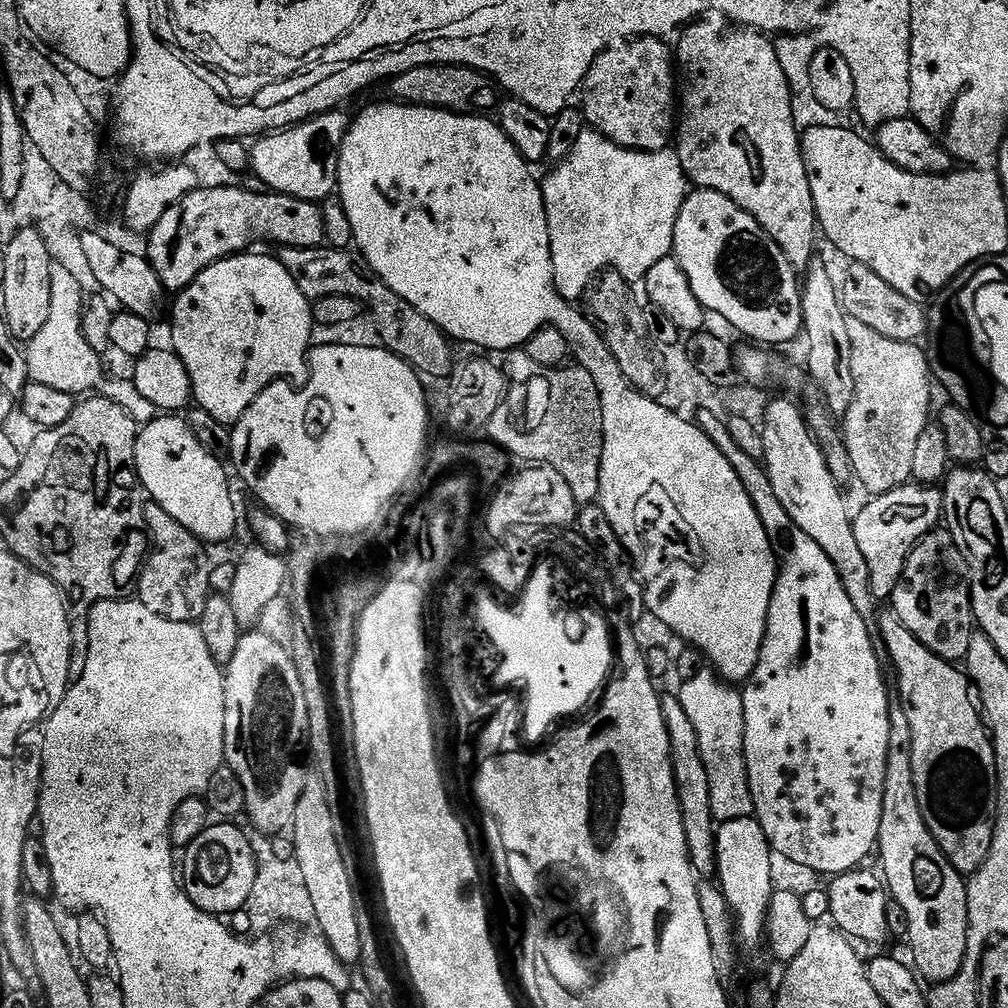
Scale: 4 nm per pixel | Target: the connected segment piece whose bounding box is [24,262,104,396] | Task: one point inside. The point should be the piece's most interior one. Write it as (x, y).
(59, 356)

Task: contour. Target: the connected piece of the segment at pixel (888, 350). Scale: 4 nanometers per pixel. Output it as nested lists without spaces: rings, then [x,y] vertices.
[[[848,316],[846,327],[850,334],[850,366],[854,370],[854,402],[850,402],[850,410],[842,417],[842,435],[855,479],[860,480],[872,496],[881,496],[912,480],[914,449],[922,430],[930,423],[928,407],[932,404],[934,380],[916,344],[882,338],[878,330],[870,330],[870,326],[853,316]]]

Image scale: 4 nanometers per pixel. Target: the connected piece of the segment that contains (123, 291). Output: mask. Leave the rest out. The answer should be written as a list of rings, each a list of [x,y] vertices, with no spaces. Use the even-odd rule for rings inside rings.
[[[86,230],[81,233],[80,242],[86,260],[90,265],[94,284],[105,295],[108,295],[117,305],[125,311],[142,317],[143,320],[153,321],[164,302],[166,290],[161,286],[161,280],[153,266],[143,255],[128,252],[110,242],[102,235],[94,233],[94,230]]]

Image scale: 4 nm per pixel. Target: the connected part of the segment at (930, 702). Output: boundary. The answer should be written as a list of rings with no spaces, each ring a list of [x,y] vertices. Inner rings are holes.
[[[892,610],[881,611],[878,616],[880,622],[879,639],[884,640],[884,648],[896,667],[896,684],[900,687],[898,702],[906,710],[906,718],[910,718],[910,734],[912,735],[912,753],[914,754],[914,786],[918,790],[918,806],[922,810],[922,818],[930,830],[930,834],[938,842],[944,856],[955,866],[961,874],[971,874],[982,866],[986,854],[990,850],[990,842],[994,838],[994,826],[996,825],[996,811],[998,810],[998,770],[996,769],[996,752],[992,748],[992,742],[985,725],[982,723],[981,713],[974,703],[974,692],[970,687],[970,681],[963,671],[960,672],[955,663],[944,660],[938,654],[934,654],[924,645],[920,639],[906,628]]]

